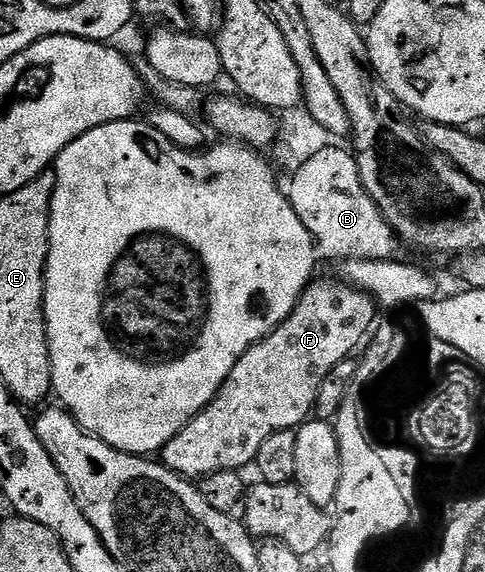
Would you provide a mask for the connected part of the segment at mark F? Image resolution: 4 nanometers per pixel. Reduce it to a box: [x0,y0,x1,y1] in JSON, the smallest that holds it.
[161,278,377,482]

